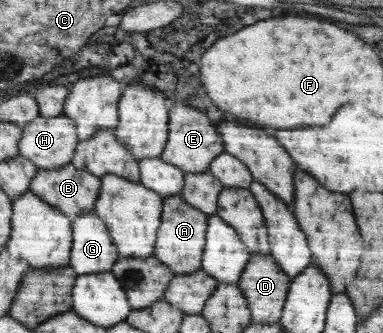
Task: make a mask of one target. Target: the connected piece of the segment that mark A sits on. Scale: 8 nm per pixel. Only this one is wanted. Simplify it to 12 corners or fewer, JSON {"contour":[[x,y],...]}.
{"contour":[[163,198],[155,256],[175,276],[203,267],[208,217]]}

